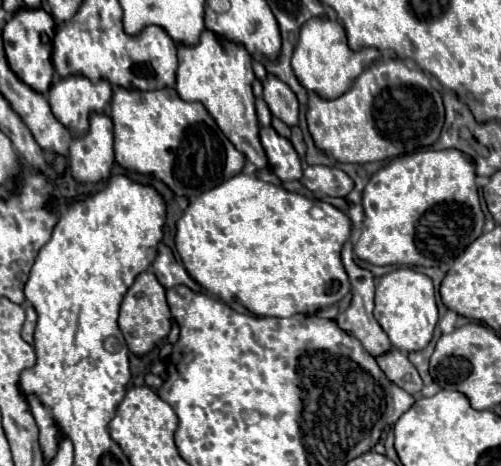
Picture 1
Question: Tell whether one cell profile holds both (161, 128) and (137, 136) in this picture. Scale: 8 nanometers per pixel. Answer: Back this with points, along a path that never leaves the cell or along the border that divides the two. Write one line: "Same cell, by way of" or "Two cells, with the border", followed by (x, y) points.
Same cell, by way of (149, 135)

